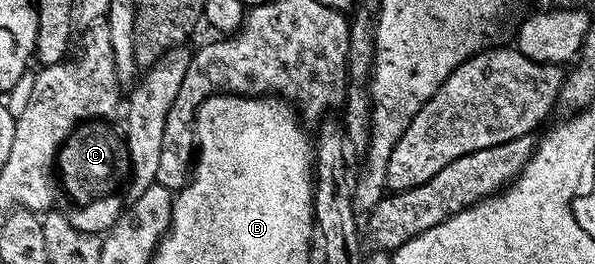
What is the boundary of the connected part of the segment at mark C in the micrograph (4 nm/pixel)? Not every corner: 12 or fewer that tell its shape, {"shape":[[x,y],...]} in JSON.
{"shape":[[85,121],[58,149],[56,174],[70,202],[115,191],[122,142]]}

